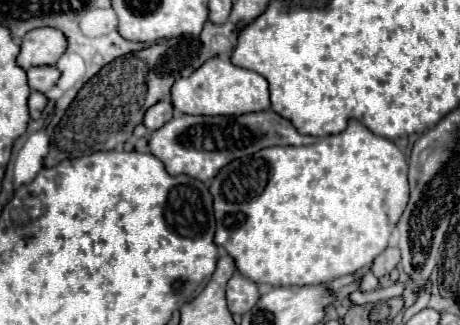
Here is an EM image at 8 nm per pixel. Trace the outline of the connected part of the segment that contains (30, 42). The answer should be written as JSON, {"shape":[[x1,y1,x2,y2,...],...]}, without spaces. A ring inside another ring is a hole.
{"shape":[[36,28,28,32,20,46,18,64,28,70,32,66,56,64,58,58,66,52,66,36,56,28]]}

